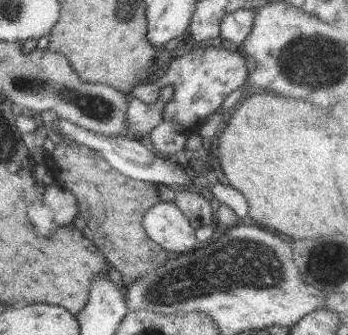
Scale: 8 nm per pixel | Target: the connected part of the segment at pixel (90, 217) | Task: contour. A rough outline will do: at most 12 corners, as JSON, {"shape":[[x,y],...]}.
{"shape":[[70,142],[57,183],[73,226],[112,268],[137,279],[171,254],[147,236],[157,184],[115,171]]}

